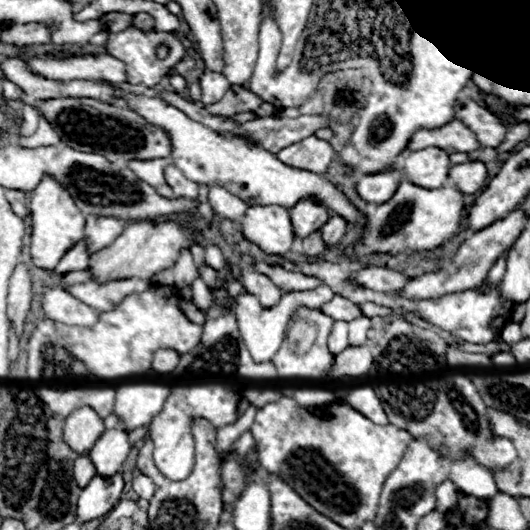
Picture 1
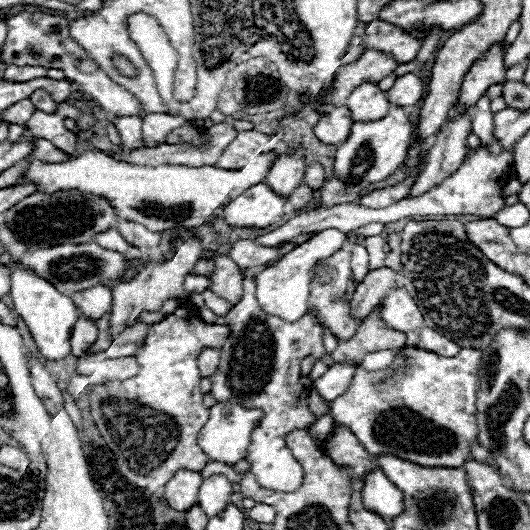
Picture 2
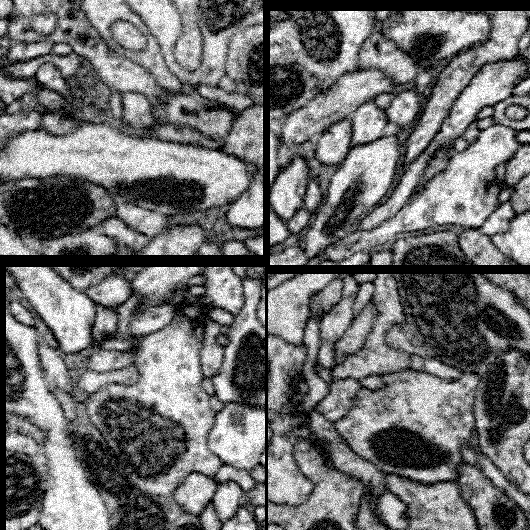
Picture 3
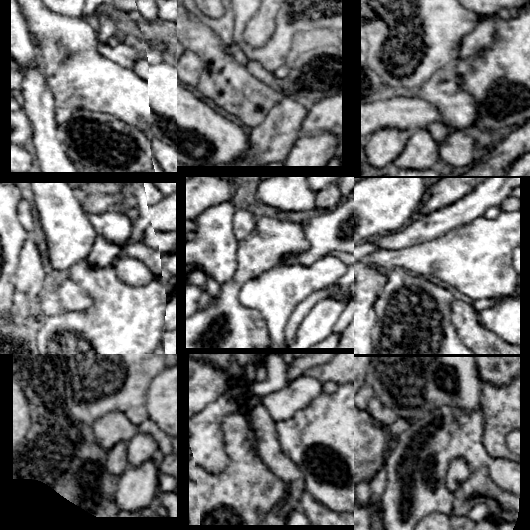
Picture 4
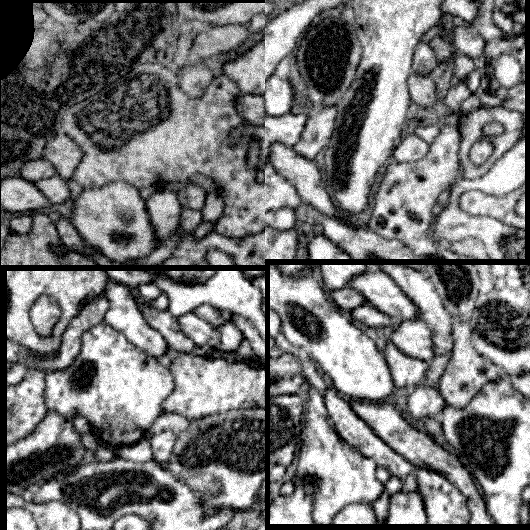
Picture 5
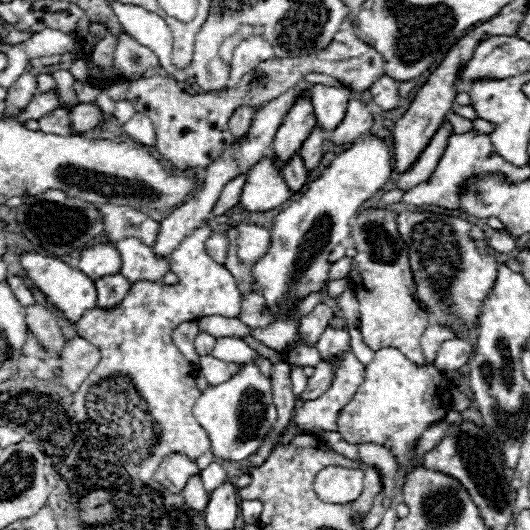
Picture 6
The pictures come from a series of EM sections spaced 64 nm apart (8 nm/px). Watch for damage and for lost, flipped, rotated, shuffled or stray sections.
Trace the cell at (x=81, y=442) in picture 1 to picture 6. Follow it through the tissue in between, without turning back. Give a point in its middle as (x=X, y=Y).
(x=175, y=470)

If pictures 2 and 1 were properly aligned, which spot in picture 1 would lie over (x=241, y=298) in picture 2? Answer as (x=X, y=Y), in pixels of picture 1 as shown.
(x=227, y=311)

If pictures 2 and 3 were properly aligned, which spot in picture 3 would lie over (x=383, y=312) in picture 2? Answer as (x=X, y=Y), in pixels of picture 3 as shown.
(x=379, y=339)

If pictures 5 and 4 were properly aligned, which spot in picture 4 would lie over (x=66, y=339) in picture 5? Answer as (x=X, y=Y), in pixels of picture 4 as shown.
(x=283, y=467)

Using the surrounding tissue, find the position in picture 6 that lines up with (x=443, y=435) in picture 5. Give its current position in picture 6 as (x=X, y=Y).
(x=420, y=72)

